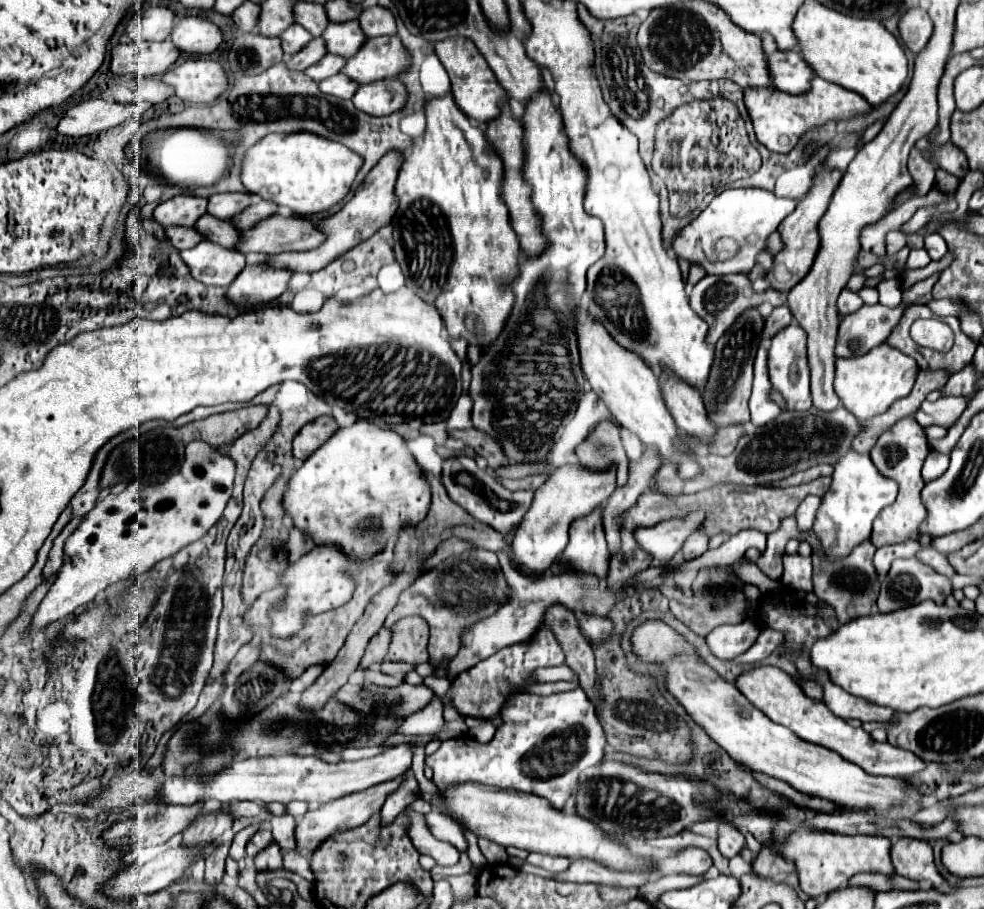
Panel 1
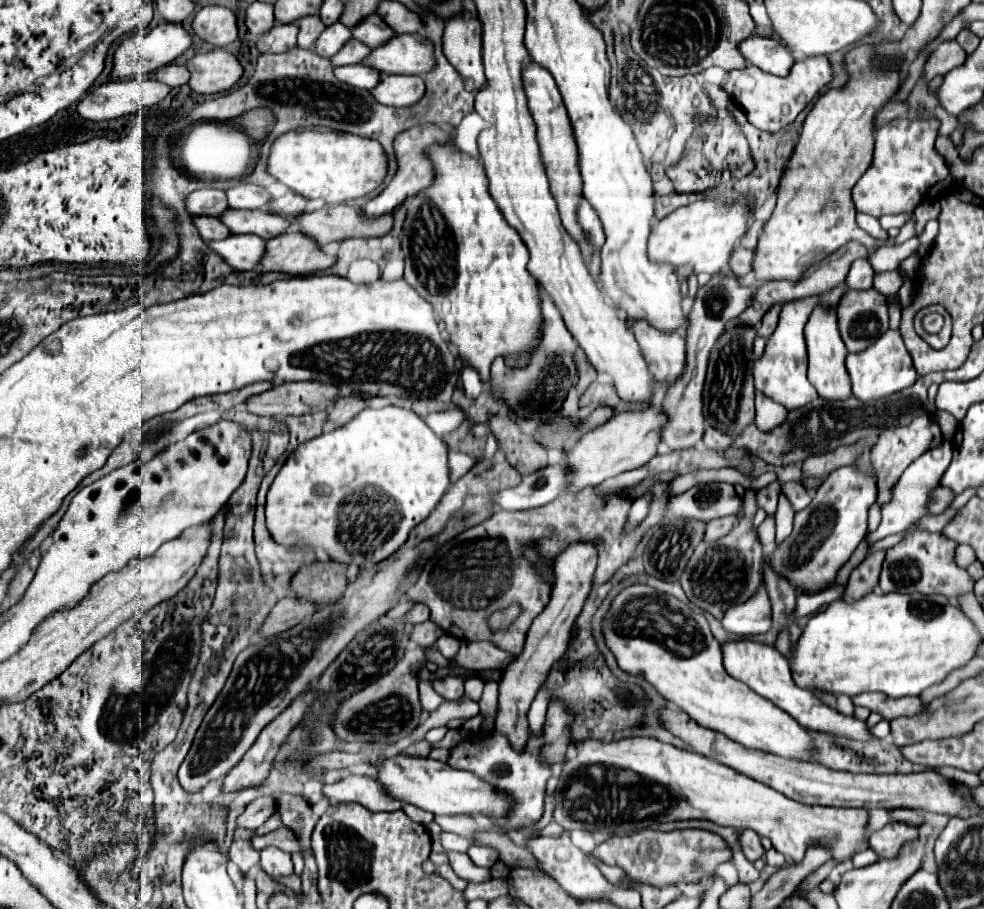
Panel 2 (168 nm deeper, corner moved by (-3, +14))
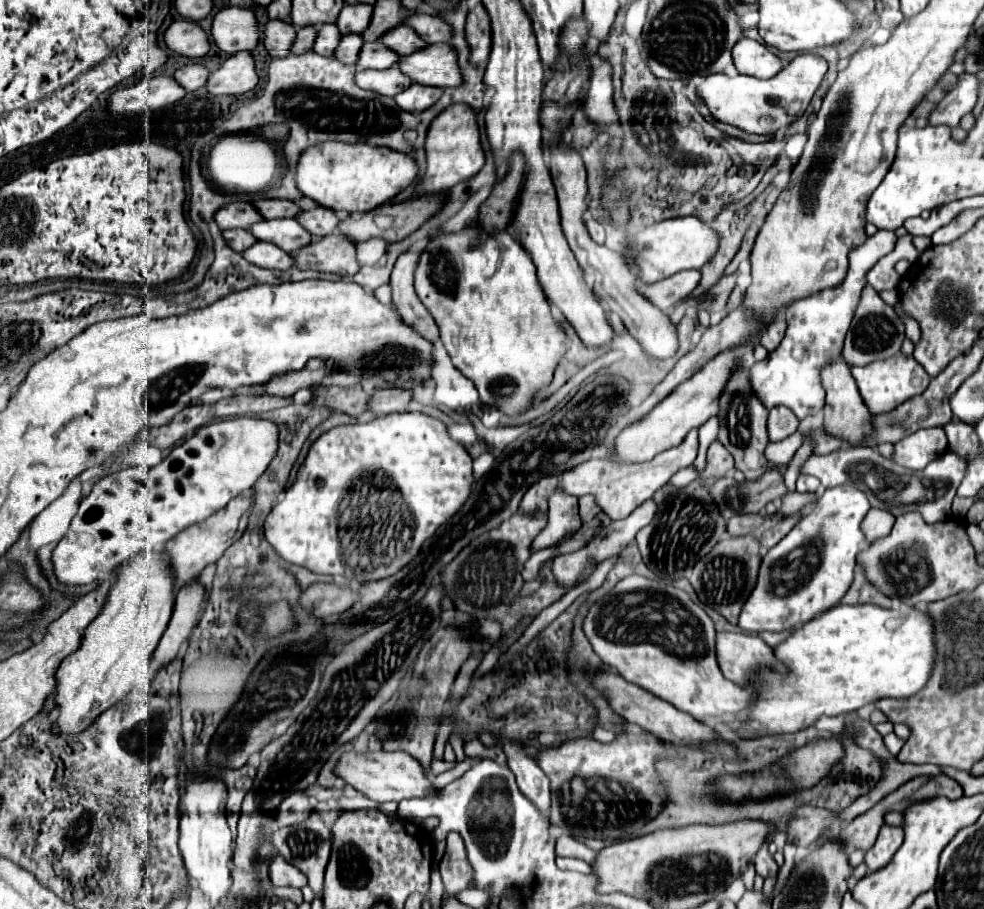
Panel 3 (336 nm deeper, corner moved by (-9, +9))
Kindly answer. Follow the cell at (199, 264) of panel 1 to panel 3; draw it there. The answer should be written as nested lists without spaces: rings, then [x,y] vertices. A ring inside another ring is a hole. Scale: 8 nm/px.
[[[256,242],[246,252],[242,252],[242,256],[260,268],[288,270],[294,266],[294,258],[270,242]]]

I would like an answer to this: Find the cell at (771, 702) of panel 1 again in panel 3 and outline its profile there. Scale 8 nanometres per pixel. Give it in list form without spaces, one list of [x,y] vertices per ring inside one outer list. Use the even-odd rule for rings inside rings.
[[[718,632],[716,634],[716,660],[722,674],[740,686],[750,686],[750,672],[756,666],[774,666],[784,672],[772,654],[772,648],[756,634]]]

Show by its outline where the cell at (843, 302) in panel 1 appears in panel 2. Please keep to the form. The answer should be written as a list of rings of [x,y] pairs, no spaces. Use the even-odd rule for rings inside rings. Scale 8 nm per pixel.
[[[866,259],[854,261],[844,285],[846,285],[846,289],[868,289],[868,287],[872,287],[872,277],[874,277],[874,269],[870,267],[870,263]]]

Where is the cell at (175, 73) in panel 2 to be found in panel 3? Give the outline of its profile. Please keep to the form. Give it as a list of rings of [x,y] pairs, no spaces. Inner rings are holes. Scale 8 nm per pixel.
[[[186,64],[182,68],[176,70],[174,78],[178,80],[180,86],[184,86],[186,90],[198,90],[208,82],[210,70],[204,64]]]

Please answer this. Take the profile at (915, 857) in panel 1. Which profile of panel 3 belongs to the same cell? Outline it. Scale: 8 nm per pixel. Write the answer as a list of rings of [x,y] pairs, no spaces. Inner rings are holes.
[[[884,824],[880,828],[876,844],[866,852],[866,860],[864,862],[868,866],[868,872],[876,872],[876,870],[884,868],[892,860],[896,850],[900,848],[902,840],[904,840],[904,832],[900,828]]]

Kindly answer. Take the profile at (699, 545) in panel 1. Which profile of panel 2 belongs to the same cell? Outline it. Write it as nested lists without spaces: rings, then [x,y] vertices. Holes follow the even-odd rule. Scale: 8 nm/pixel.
[[[720,517],[720,519],[712,519],[710,523],[706,523],[706,531],[704,531],[704,541],[718,541],[720,537],[724,537],[736,523],[736,517]]]

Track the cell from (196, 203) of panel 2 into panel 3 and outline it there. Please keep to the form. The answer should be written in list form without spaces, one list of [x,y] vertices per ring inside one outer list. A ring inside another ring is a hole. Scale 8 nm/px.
[[[244,200],[226,204],[216,212],[216,222],[220,230],[232,230],[232,228],[248,230],[252,224],[262,222],[262,220],[264,218],[260,216],[260,212],[250,202],[244,202]]]

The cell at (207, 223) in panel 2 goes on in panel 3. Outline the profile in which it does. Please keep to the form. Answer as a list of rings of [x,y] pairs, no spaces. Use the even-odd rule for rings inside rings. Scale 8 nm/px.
[[[226,230],[224,232],[224,238],[228,242],[228,246],[236,252],[244,252],[248,250],[254,242],[258,242],[248,230]]]

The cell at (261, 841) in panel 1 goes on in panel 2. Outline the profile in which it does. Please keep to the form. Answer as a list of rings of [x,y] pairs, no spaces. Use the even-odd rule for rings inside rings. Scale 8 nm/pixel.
[[[280,827],[278,831],[268,833],[268,835],[254,837],[254,839],[252,839],[252,843],[254,843],[254,847],[256,847],[256,849],[264,849],[266,845],[274,845],[274,847],[280,847],[282,851],[286,851],[286,853],[294,853],[294,851],[302,853],[300,843],[296,841],[294,833],[292,833],[290,829],[286,829],[286,827]]]

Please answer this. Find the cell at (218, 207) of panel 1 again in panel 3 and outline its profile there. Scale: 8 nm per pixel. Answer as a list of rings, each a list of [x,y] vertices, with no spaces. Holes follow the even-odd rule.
[[[258,200],[254,202],[254,206],[258,206],[258,212],[266,218],[296,218],[300,214],[300,208],[292,202],[292,200]]]

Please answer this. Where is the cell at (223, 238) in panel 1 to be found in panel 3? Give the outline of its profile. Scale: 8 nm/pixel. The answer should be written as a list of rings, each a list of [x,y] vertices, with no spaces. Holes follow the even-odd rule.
[[[286,218],[286,220],[264,220],[258,222],[250,228],[250,232],[264,242],[272,242],[286,250],[288,254],[294,254],[298,248],[308,246],[312,240],[312,234],[306,232],[296,218]]]

